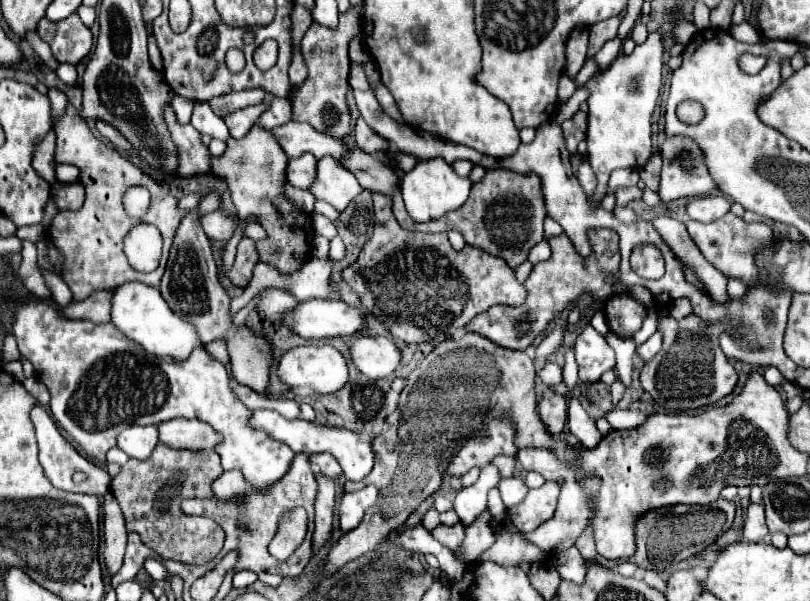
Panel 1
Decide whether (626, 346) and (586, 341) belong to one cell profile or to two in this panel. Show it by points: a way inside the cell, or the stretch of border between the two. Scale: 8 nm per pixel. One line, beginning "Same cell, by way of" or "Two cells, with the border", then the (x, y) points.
Two cells, with the border (604, 336), (605, 340), (607, 341), (607, 344), (609, 344), (609, 346), (611, 346), (611, 348), (615, 352), (615, 368)

